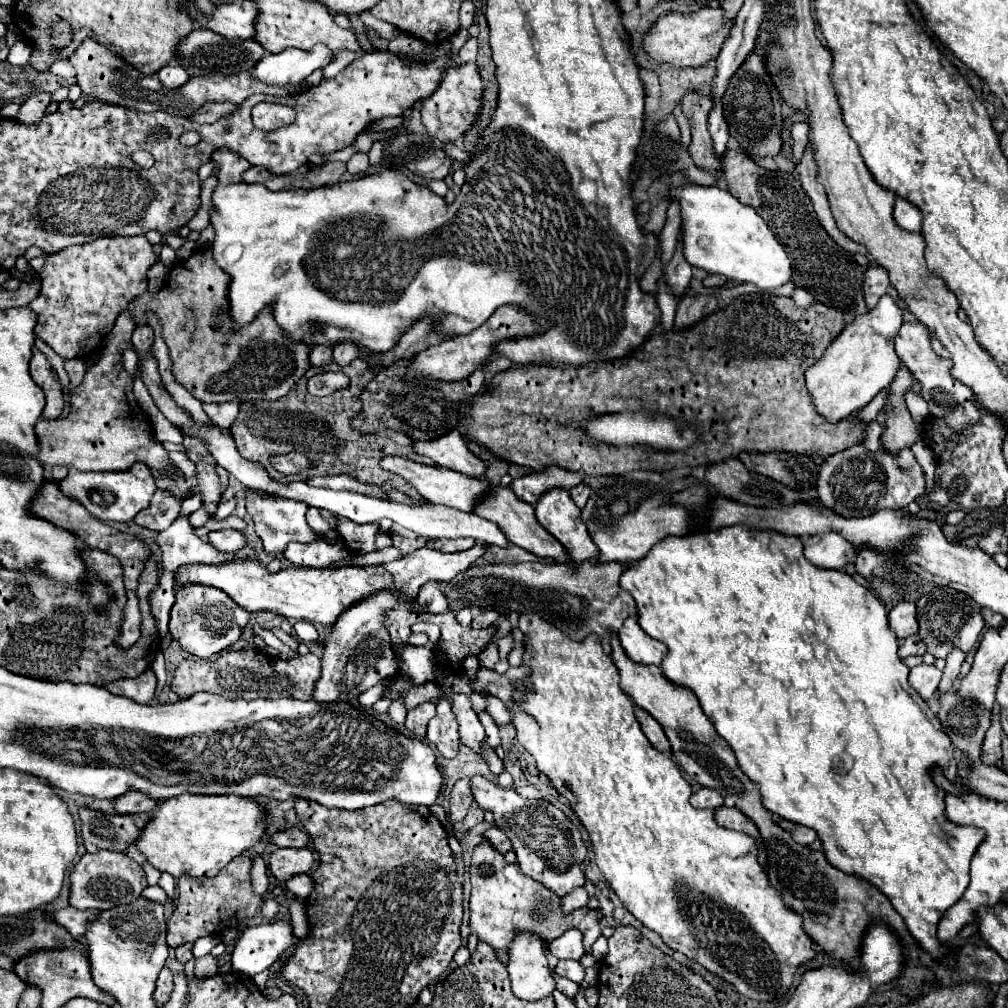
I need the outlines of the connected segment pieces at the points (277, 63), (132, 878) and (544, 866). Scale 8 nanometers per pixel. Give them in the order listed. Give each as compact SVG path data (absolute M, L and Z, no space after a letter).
M315 44L311 50L283 50L259 60L253 76L265 84L299 86L311 72L331 64L333 58L335 54L325 44Z
M109 850L81 856L73 872L69 874L69 880L71 880L69 904L79 910L89 910L89 908L109 910L117 904L129 904L131 900L137 900L143 888L147 886L147 878L141 864L131 860L127 854L109 852Z
M483 776L471 778L471 792L479 808L491 810L495 814L497 828L511 834L517 864L521 866L525 876L537 880L541 886L549 888L557 896L565 896L569 890L585 886L585 876L579 866L587 856L587 848L577 826L557 806L529 802L515 790L501 788Z

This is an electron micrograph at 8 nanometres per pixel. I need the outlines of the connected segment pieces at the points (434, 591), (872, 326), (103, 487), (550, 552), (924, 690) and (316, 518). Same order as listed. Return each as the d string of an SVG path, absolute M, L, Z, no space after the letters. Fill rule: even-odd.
M439 582L425 584L419 590L413 608L415 610L429 610L429 612L445 612L445 610L449 610L449 604L447 604L447 598L445 598L445 594L441 590L441 584Z
M883 296L879 304L863 316L857 316L843 332L829 344L829 350L805 372L805 384L815 410L829 422L849 418L853 412L865 408L883 388L887 388L897 374L901 360L895 354L893 338L901 328L901 308L891 296Z
M139 462L133 464L129 470L111 472L111 474L77 474L77 472L69 472L67 478L59 484L59 488L61 488L61 492L65 492L65 496L69 496L69 498L77 500L79 504L83 504L93 518L103 520L103 522L129 522L129 520L133 520L137 512L141 512L149 506L149 500L157 490L151 470L145 464L139 464ZM93 494L101 496L103 502L99 506L91 500Z
M495 486L493 492L487 494L487 496L477 504L475 514L479 514L481 518L487 518L487 520L491 520L491 522L495 522L495 524L505 532L505 536L507 536L513 544L525 548L527 552L533 552L533 554L539 556L539 558L551 556L553 560L569 562L565 548L563 548L563 546L561 546L561 544L559 544L559 542L557 542L557 540L537 522L533 506L531 506L531 504L523 504L523 502L511 492L511 488Z
M919 664L911 668L909 674L909 684L915 688L919 696L923 696L923 700L929 700L937 692L939 680L941 680L941 672L935 666L927 666L927 664Z
M309 508L307 522L315 532L329 532L335 528L335 516L329 510L321 508Z

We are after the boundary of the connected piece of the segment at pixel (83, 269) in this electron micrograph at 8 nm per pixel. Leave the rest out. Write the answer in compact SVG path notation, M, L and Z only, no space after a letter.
M105 236L97 238L83 246L65 248L57 254L45 256L45 264L39 270L41 278L41 294L37 300L29 304L33 312L37 312L39 320L35 326L35 334L51 346L61 358L89 358L101 352L105 344L105 336L113 328L117 316L127 308L127 304L147 292L147 270L157 262L153 246L145 236Z

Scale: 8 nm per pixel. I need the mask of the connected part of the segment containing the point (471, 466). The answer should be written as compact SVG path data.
M455 428L453 432L431 440L431 442L415 442L413 444L417 454L429 456L431 460L435 460L439 466L461 472L465 476L471 478L483 478L485 476L485 462L481 462L465 444L463 434L459 432L459 428Z

